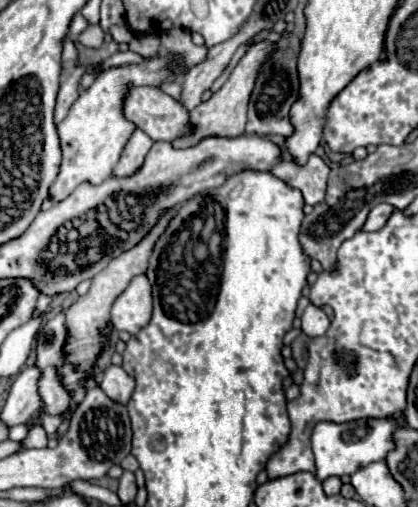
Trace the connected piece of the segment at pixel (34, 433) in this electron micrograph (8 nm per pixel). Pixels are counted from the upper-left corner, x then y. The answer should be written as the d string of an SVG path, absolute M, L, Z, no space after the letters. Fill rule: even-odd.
M35 424L29 430L29 436L23 440L23 448L45 448L47 446L47 434L41 424Z

